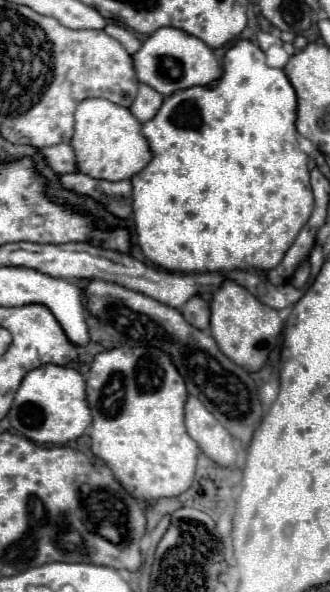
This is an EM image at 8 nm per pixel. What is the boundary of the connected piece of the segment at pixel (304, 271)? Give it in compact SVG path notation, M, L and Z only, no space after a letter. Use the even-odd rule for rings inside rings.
M306 259L304 263L300 263L300 267L296 269L296 273L294 273L294 277L292 277L292 285L294 287L302 287L306 281L308 281L308 277L310 277L310 261Z

